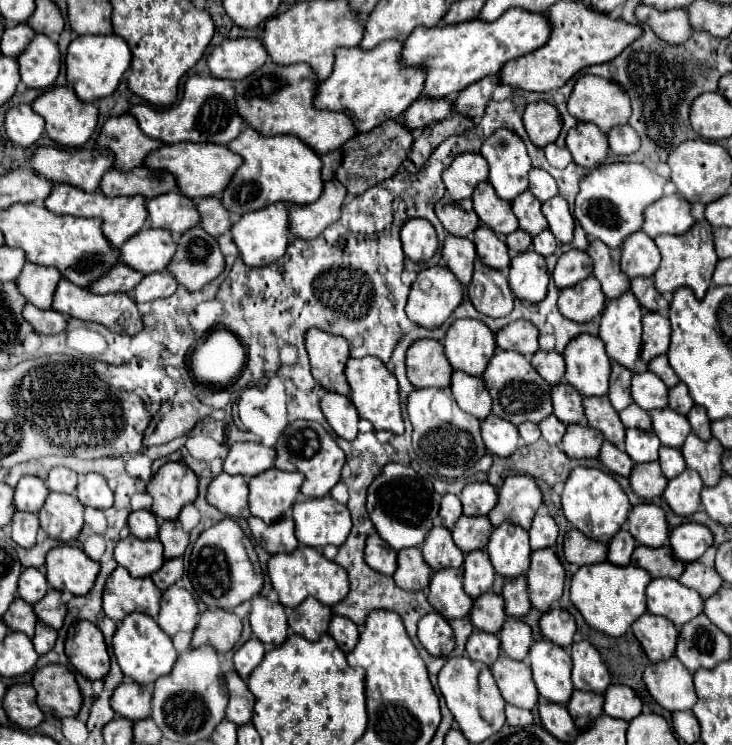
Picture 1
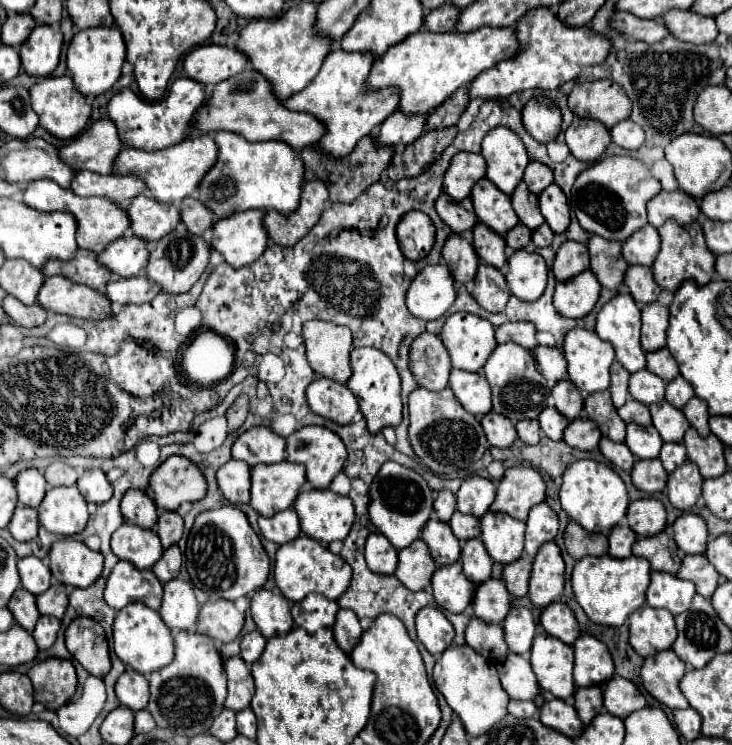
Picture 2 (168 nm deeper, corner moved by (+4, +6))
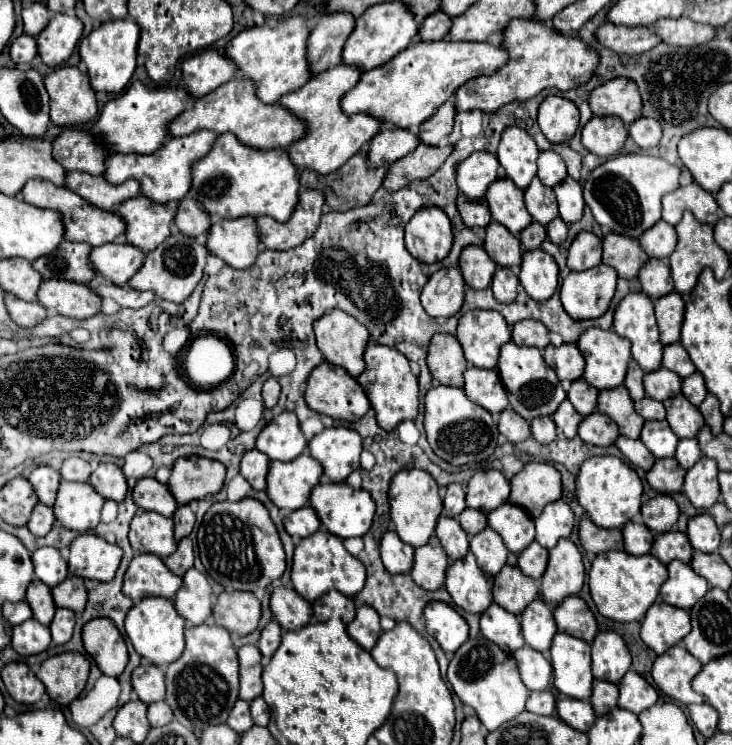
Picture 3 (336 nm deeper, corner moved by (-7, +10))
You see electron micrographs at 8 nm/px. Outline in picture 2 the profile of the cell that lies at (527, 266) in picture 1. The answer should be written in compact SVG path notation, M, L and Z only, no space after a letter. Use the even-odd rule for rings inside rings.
M517 250L509 258L509 272L505 278L513 296L533 302L545 292L547 264L537 252Z

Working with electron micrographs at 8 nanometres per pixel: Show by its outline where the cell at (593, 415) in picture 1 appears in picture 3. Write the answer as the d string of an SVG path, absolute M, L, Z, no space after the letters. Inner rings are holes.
M624 386L600 392L598 410L610 416L618 424L618 430L622 436L628 436L628 438L640 436L644 420L640 418L640 414L634 412L634 402L630 400L630 394Z

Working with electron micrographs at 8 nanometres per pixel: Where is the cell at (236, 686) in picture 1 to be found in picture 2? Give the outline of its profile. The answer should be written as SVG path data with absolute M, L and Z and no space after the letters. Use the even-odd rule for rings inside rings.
M233 656L225 662L225 672L227 672L227 690L229 690L225 708L235 712L249 708L251 698L255 694L255 682L249 666L239 656Z

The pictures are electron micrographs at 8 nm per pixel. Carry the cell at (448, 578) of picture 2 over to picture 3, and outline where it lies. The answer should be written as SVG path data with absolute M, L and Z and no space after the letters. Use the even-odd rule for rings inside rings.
M472 552L448 566L444 586L454 604L466 612L482 614L492 604L494 578L478 568Z

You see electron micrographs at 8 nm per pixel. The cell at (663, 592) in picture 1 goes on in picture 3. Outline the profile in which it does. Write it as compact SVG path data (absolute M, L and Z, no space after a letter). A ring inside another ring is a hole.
M674 560L668 564L668 580L660 588L660 598L682 610L690 610L708 592L708 582L688 564Z

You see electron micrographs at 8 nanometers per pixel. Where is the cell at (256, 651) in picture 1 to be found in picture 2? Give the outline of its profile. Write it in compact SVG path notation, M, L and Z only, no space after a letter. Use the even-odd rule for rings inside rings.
M259 630L245 634L241 640L241 658L251 666L261 656L261 652L265 650L265 642L267 640L265 640L265 636L259 634Z

